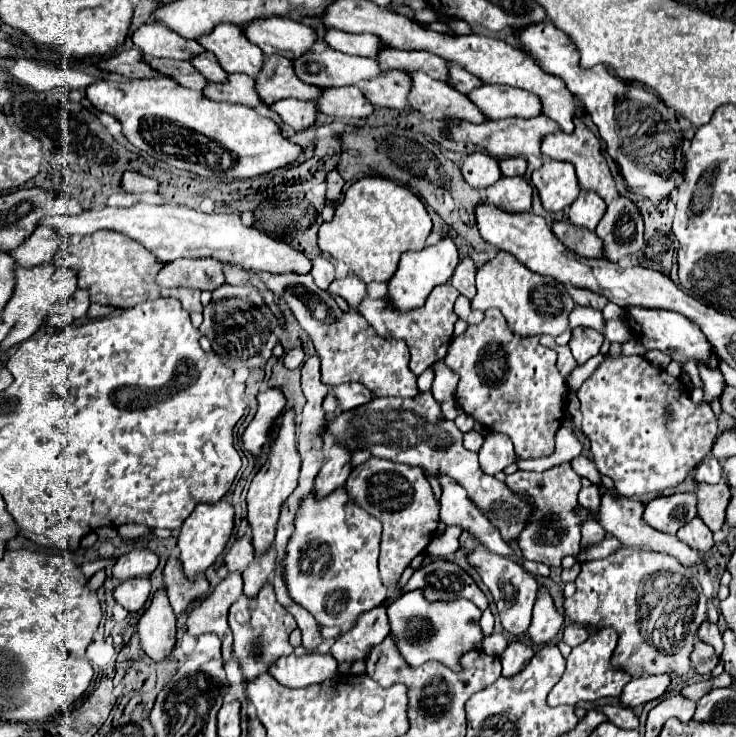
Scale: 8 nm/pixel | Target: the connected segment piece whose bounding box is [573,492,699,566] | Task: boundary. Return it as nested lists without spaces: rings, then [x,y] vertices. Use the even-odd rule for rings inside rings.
[[[605,492],[603,498],[601,498],[601,504],[599,504],[599,510],[597,512],[591,512],[583,506],[575,506],[573,514],[581,520],[581,524],[585,522],[587,516],[593,516],[597,518],[597,522],[603,526],[603,530],[615,538],[619,538],[623,542],[623,546],[649,546],[657,552],[669,552],[671,556],[675,556],[681,564],[685,566],[691,566],[691,564],[697,564],[699,562],[699,556],[697,556],[697,550],[689,548],[687,544],[683,544],[677,536],[671,536],[671,534],[665,534],[665,532],[657,532],[653,530],[651,526],[647,526],[643,522],[643,508],[645,508],[645,500],[641,498],[621,498],[613,492]]]

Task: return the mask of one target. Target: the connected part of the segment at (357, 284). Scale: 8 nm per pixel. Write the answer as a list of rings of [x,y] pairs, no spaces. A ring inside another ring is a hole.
[[[347,276],[347,278],[341,278],[341,280],[333,280],[329,284],[327,292],[331,296],[345,298],[345,302],[349,304],[349,308],[357,308],[361,304],[361,300],[367,296],[365,282],[359,280],[357,276]]]

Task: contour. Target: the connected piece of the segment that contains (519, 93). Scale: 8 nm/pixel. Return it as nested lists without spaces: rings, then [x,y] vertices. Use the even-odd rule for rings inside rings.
[[[487,86],[469,94],[471,102],[491,120],[501,118],[533,118],[541,116],[541,98],[513,86]]]

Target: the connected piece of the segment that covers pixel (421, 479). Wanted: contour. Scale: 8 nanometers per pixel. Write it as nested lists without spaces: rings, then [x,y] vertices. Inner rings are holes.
[[[369,458],[351,470],[345,482],[345,492],[349,498],[353,498],[353,502],[357,502],[357,506],[367,510],[383,524],[379,574],[383,584],[397,584],[409,562],[427,548],[439,522],[439,506],[433,498],[427,476],[417,466]]]

